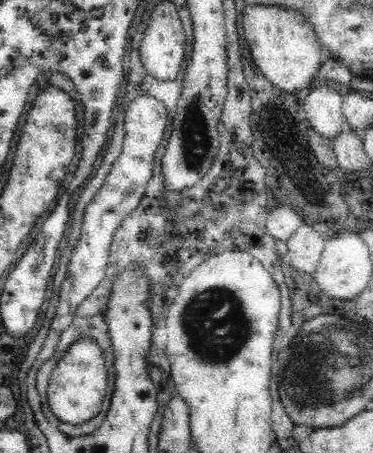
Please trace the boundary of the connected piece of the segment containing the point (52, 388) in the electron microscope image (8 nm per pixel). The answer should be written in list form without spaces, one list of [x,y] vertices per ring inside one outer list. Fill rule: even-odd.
[[[89,336],[81,337],[68,347],[52,372],[47,390],[47,398],[49,398],[47,402],[57,419],[67,424],[78,425],[99,414],[107,390],[107,371],[103,363],[101,347],[97,346]]]

